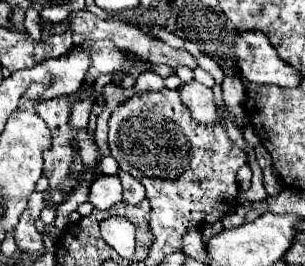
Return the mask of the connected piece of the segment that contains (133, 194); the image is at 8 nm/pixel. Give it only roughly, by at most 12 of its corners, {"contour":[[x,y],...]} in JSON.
{"contour":[[119,170],[123,200],[139,204],[145,188],[131,174]]}

